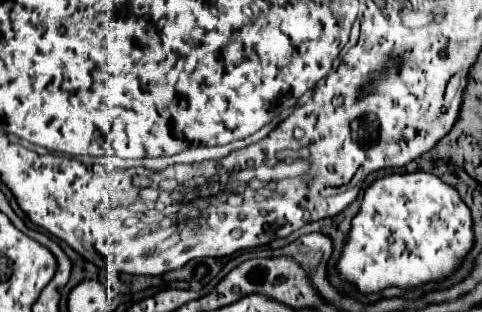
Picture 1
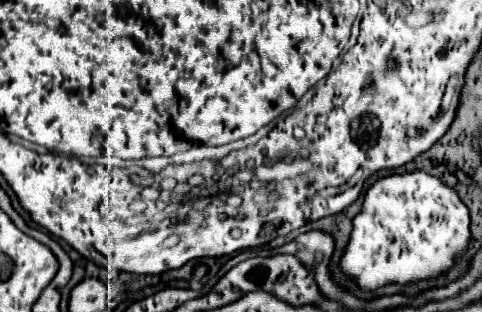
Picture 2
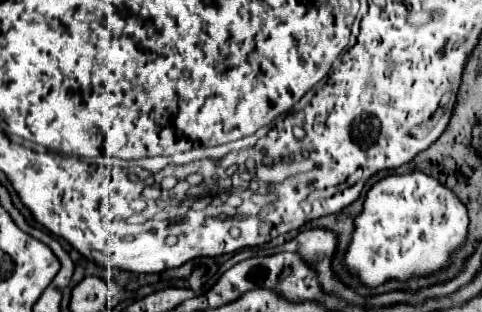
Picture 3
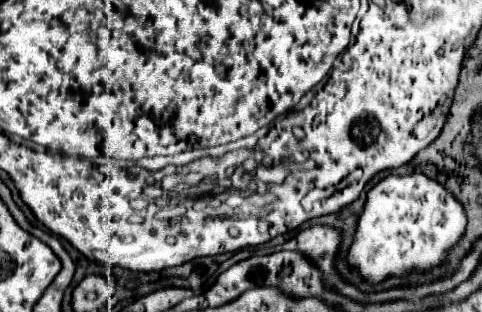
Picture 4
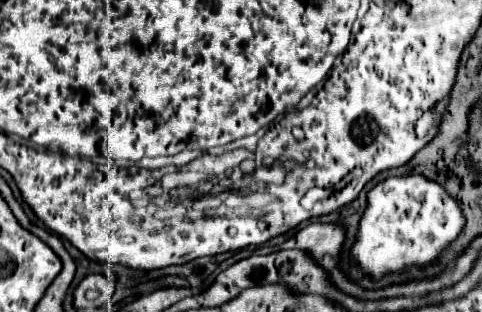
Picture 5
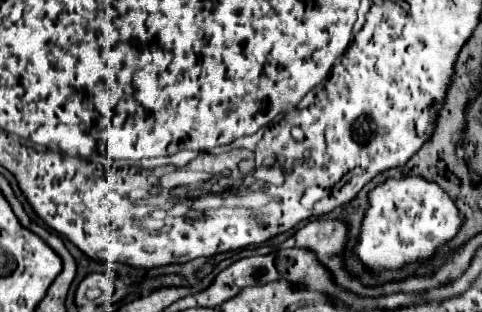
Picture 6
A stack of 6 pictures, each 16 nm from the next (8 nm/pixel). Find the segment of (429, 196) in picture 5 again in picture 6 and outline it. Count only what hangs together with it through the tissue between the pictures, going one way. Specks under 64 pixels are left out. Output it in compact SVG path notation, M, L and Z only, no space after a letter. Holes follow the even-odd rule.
M418 176L388 180L370 192L370 208L362 220L362 234L356 246L365 270L379 274L384 268L430 258L442 242L450 240L462 224L452 198L434 182ZM404 240L404 242L402 242Z

